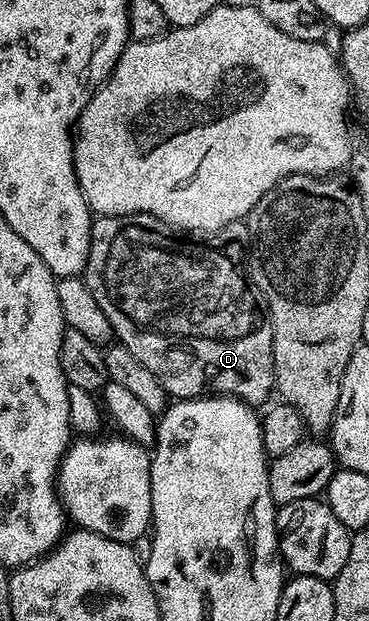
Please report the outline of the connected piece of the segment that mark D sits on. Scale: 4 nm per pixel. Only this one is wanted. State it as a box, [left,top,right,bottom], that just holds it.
[83,214,275,404]

